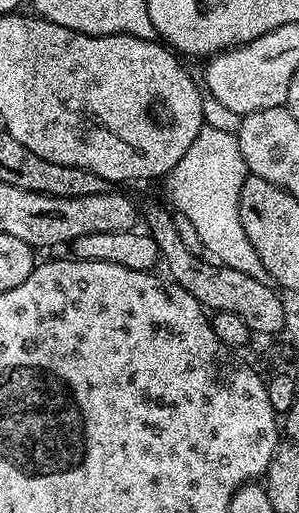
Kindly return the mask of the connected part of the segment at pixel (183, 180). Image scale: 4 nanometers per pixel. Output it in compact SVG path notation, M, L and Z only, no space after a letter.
M205 125L184 146L181 161L177 161L177 165L173 165L171 172L166 175L166 202L176 212L189 217L206 254L216 264L229 269L241 269L241 273L249 273L249 277L254 277L256 281L271 283L270 273L265 265L261 265L261 257L257 257L257 249L249 245L249 237L245 237L245 229L241 225L241 185L247 180L248 174L245 157L241 157L238 134L234 130Z

